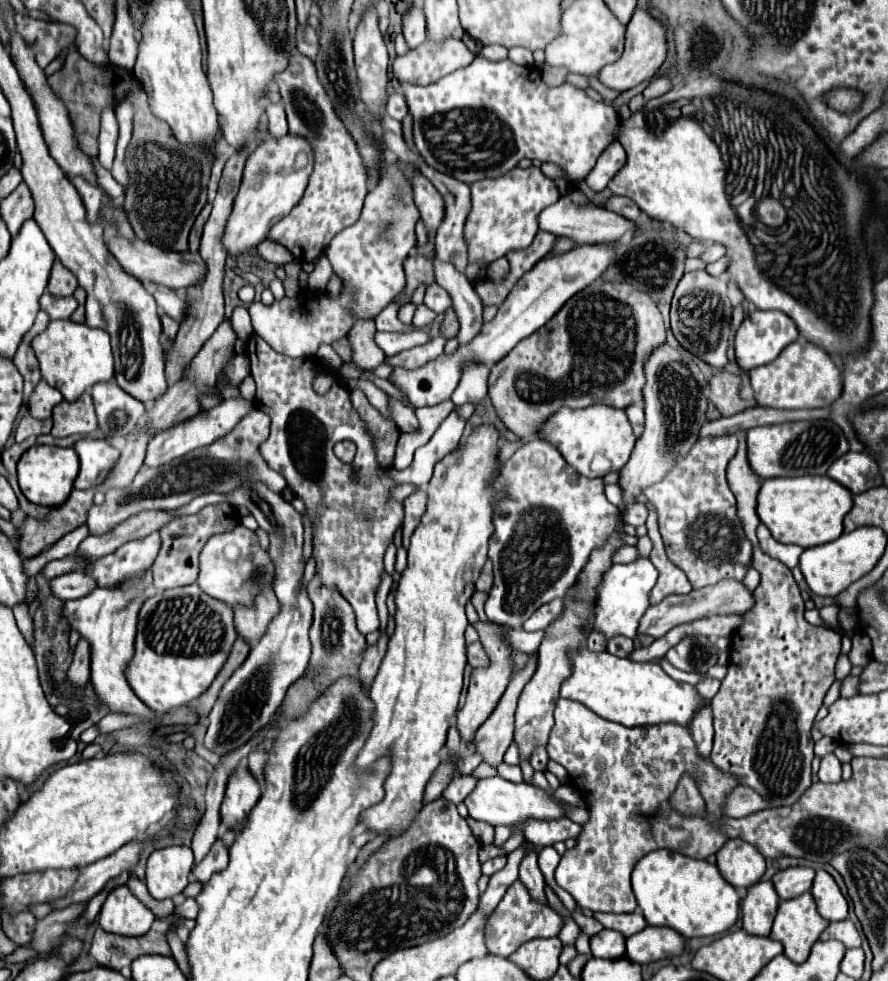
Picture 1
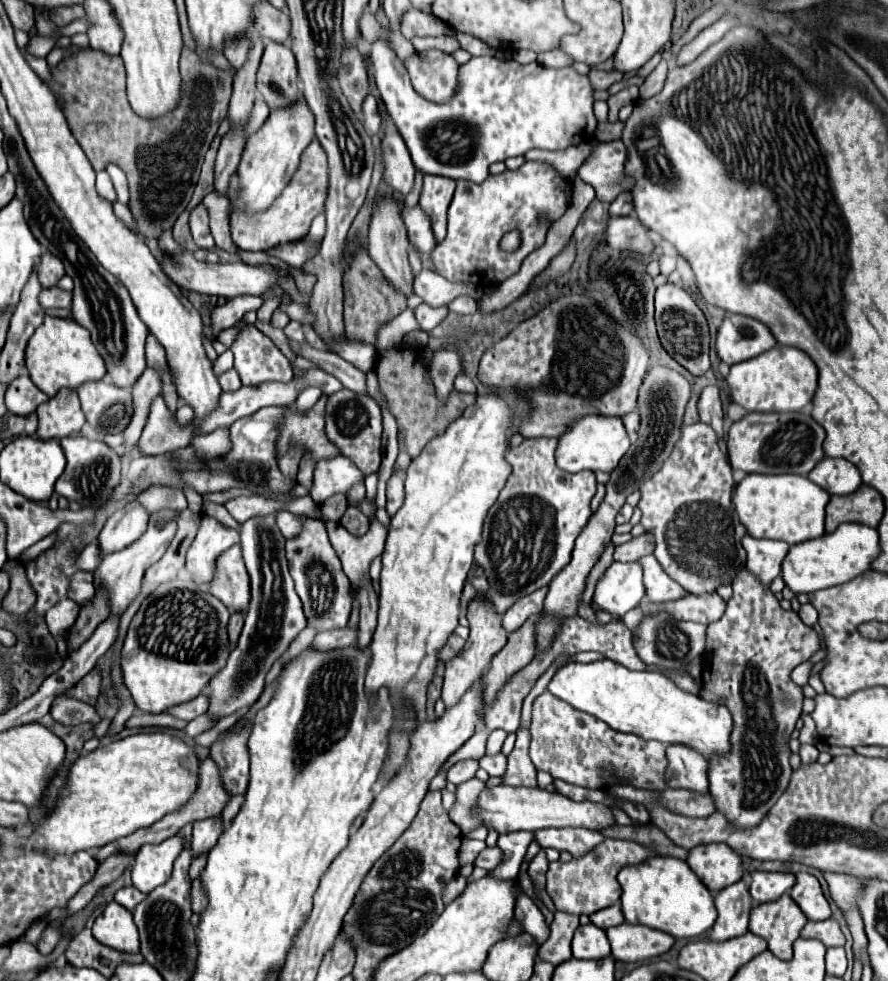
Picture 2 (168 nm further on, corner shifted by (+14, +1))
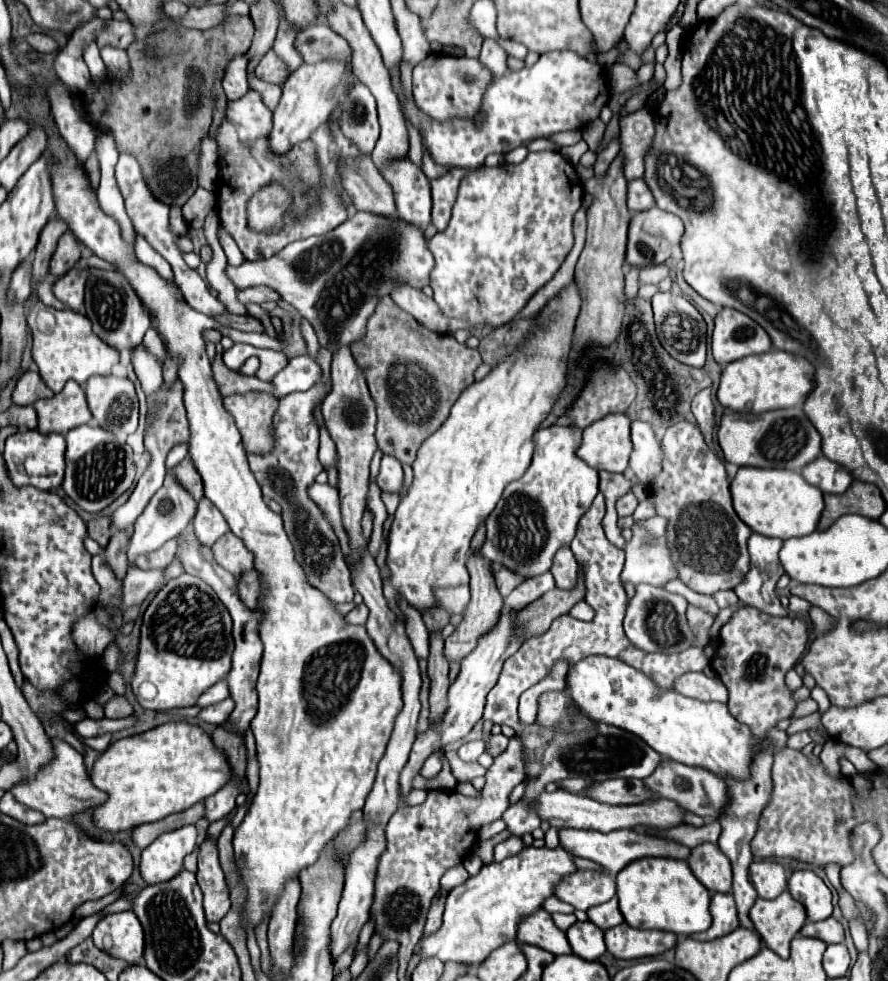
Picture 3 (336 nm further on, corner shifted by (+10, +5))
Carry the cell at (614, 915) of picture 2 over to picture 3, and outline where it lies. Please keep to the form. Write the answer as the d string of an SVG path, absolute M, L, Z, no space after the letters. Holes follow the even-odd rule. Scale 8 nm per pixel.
M615 897L609 899L607 903L595 905L593 909L587 911L587 915L589 915L589 921L595 923L595 925L597 925L599 929L603 929L603 931L607 931L607 929L611 929L611 927L615 927L615 925L619 925L619 923L623 921Z

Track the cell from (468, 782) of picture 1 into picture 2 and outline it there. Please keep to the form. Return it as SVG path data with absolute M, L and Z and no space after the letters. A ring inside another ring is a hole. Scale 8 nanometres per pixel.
M459 761L457 765L453 765L453 767L449 769L447 781L449 781L449 783L453 783L453 785L461 785L461 783L465 783L465 781L473 779L477 769L479 769L477 761Z

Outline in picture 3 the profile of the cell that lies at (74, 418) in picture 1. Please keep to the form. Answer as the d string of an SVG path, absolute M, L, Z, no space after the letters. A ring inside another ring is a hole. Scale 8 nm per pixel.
M67 381L61 393L51 399L41 399L35 403L39 431L41 433L61 433L85 425L91 421L91 411L85 401L85 391L75 381Z

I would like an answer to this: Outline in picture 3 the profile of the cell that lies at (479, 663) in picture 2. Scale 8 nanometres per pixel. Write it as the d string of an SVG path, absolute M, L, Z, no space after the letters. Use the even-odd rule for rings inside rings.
M471 551L469 553L469 563L467 563L467 571L469 571L469 589L471 589L471 601L469 605L465 607L463 611L463 621L455 627L453 635L449 635L445 639L445 657L449 661L461 661L475 645L477 645L477 639L487 633L499 619L501 615L501 609L503 609L503 597L501 593L497 591L497 585L495 585L495 579L493 579L493 573L491 573L491 563L481 557L481 553L477 551Z

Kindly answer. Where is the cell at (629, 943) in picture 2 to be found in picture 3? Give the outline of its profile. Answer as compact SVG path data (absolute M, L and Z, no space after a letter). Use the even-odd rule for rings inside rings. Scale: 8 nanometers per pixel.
M627 923L611 927L605 931L607 951L619 959L641 959L655 957L675 947L677 935L669 931L645 931L633 929Z

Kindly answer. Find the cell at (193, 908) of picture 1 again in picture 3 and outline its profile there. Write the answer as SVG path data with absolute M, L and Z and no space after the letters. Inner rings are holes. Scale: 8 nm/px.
M213 839L199 845L197 883L203 891L203 909L207 921L221 921L229 911L229 887L219 865L219 851Z

